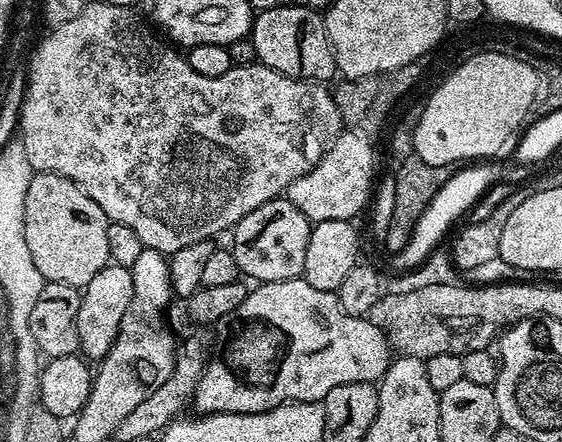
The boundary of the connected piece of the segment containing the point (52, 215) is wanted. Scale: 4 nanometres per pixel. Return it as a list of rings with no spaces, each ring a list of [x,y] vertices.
[[[38,172],[34,175],[31,186],[27,186],[27,202],[25,203],[25,237],[27,238],[27,250],[31,250],[31,258],[35,262],[35,266],[39,266],[39,274],[43,274],[43,278],[50,284],[63,282],[72,288],[78,290],[84,289],[85,284],[91,282],[91,278],[95,278],[95,274],[99,274],[99,270],[103,270],[105,265],[110,263],[109,251],[107,250],[107,226],[109,223],[111,221],[105,217],[101,207],[79,185],[71,182],[67,178],[56,176],[50,172]]]

